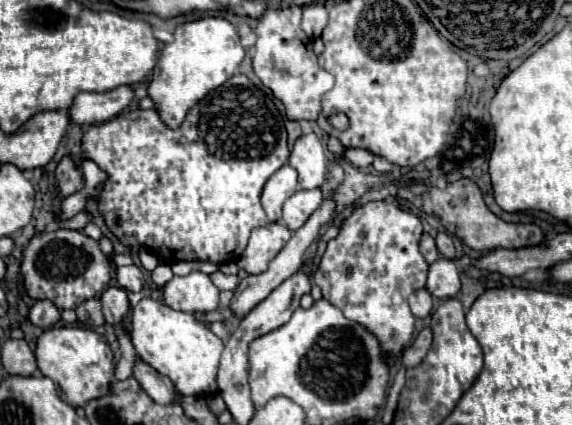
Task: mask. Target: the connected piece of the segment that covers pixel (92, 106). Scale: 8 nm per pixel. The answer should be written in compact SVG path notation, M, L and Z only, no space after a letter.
M119 85L109 93L79 93L69 117L75 123L101 123L113 119L135 101L135 91L129 85Z

